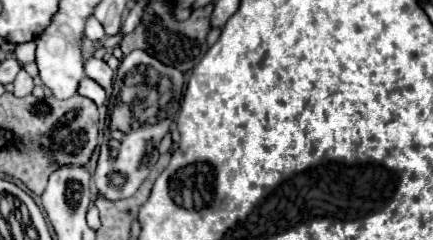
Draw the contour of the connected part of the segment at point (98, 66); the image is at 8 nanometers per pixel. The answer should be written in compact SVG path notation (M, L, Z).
M91 57L91 59L85 61L85 75L95 79L107 93L111 93L113 69L101 57Z

